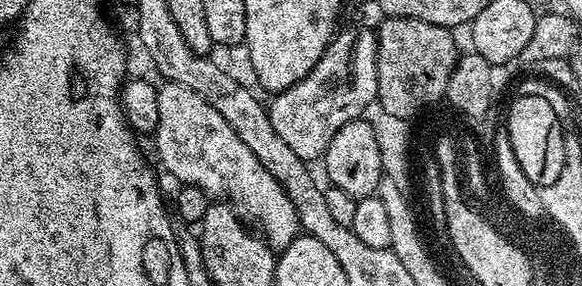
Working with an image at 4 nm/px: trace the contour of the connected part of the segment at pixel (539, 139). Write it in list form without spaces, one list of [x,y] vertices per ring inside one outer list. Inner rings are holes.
[[[523,94],[513,99],[507,110],[505,125],[517,164],[532,184],[540,187],[557,180],[565,163],[565,126],[559,123],[559,114],[550,100],[539,94]]]

